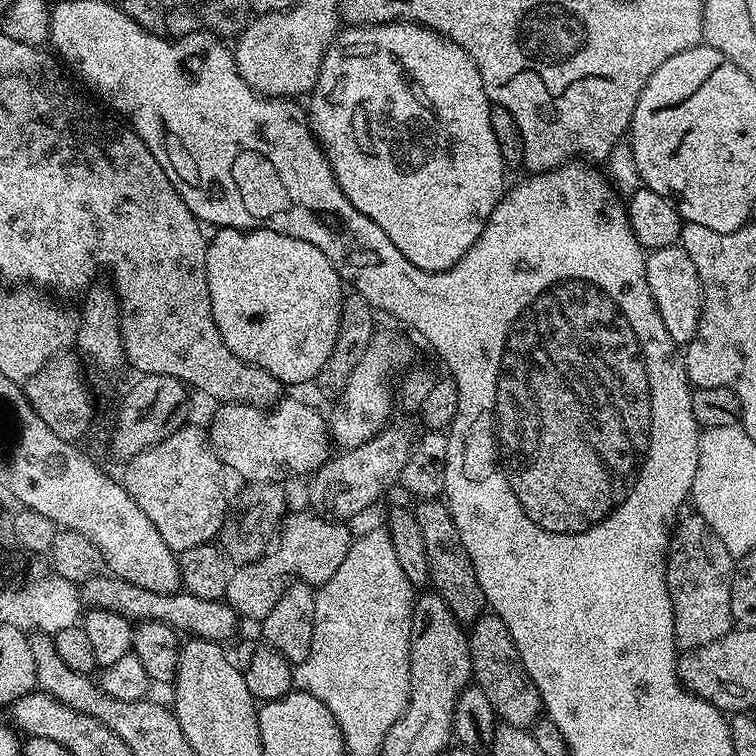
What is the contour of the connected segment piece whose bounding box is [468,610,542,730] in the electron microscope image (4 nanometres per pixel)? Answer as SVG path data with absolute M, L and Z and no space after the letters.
M485 611L470 624L468 649L472 659L472 680L482 690L482 694L486 694L486 698L490 698L490 706L496 712L497 717L510 726L531 729L542 716L540 695L530 674L526 674L526 670L522 666L520 655L514 646L514 638L510 638L510 630L506 630L506 622L502 622L502 618L498 618L495 612Z

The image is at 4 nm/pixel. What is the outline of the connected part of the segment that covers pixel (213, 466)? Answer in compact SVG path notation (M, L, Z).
M185 426L174 430L174 434L170 434L170 438L142 450L142 454L127 461L123 468L124 488L130 494L130 498L134 498L134 502L138 502L138 510L142 510L142 514L146 514L146 518L150 518L150 522L154 522L158 534L162 534L162 542L166 542L166 546L170 546L173 552L179 554L190 550L190 546L202 546L219 537L226 511L224 480L220 477L222 462L216 456L216 452L208 440L207 431L203 427Z

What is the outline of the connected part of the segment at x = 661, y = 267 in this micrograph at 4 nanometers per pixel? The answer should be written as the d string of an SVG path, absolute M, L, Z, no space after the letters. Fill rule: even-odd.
M679 246L649 251L646 256L646 282L658 306L662 326L666 326L666 334L670 334L673 345L688 345L698 330L700 307L704 301L698 270L694 270L694 262L690 262L690 254L686 254L686 250Z

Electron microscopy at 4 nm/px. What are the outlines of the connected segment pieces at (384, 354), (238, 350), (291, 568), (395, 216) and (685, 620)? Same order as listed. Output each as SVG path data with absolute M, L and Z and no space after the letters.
M377 332L370 338L370 346L366 346L366 354L362 354L362 362L354 366L354 374L350 374L350 382L340 396L335 397L332 417L326 423L330 440L337 449L347 450L362 446L371 440L381 428L389 423L388 415L394 410L394 382L392 372L403 373L406 366L413 363L412 348L404 336L396 332Z
M221 228L215 234L217 236L213 235L208 242L206 278L210 290L212 321L218 326L226 346L231 352L238 354L240 360L274 374L274 378L278 378L281 385L304 384L307 380L308 383L315 381L318 370L322 370L322 366L326 366L326 358L330 358L330 354L334 350L334 342L338 338L338 322L342 314L342 302L346 295L345 285L342 283L339 274L334 270L334 266L330 266L326 254L322 254L322 250L318 250L318 246L310 246L310 242L302 242L302 238L290 238L286 234L278 234L274 230L266 230L265 228L247 230L243 228Z
M311 510L289 511L278 529L278 539L264 553L264 557L253 564L239 565L229 575L224 600L245 621L262 622L266 614L274 610L274 602L278 602L289 584L299 582L319 586L330 582L330 578L334 578L334 570L342 566L342 558L346 558L354 539L354 532L348 527L347 523L337 522Z
M397 22L374 24L370 28L348 26L337 35L332 47L325 52L318 82L312 87L308 102L308 124L312 127L321 150L324 151L324 157L334 170L334 178L342 194L350 198L354 210L366 214L370 222L380 227L382 234L386 234L386 238L390 238L390 242L394 242L394 246L402 250L404 257L414 262L414 266L427 272L441 272L457 264L466 254L466 250L474 246L490 214L496 209L500 197L506 191L506 165L502 158L502 150L498 150L498 138L494 138L494 130L490 128L490 110L493 103L482 86L482 74L478 74L478 66L470 58L470 54L466 54L466 50L462 50L462 46L458 46L453 40L448 40L438 32L431 32L421 24Z
M697 514L681 515L668 541L668 565L666 566L666 586L670 590L670 602L674 610L674 634L677 645L687 650L706 646L732 631L734 621L730 610L730 586L734 557L719 540L718 534Z

